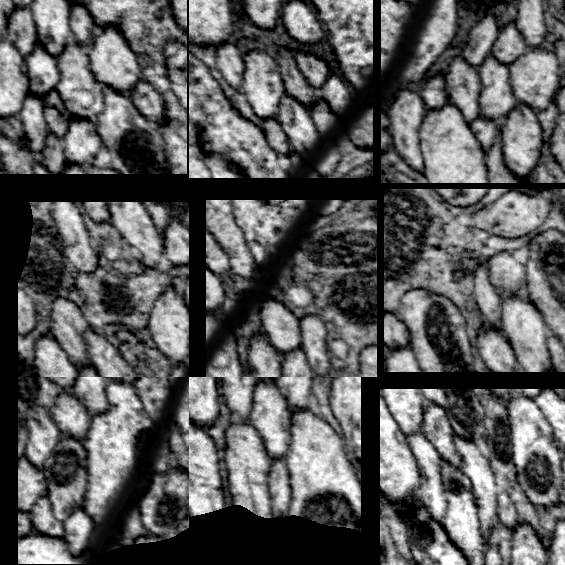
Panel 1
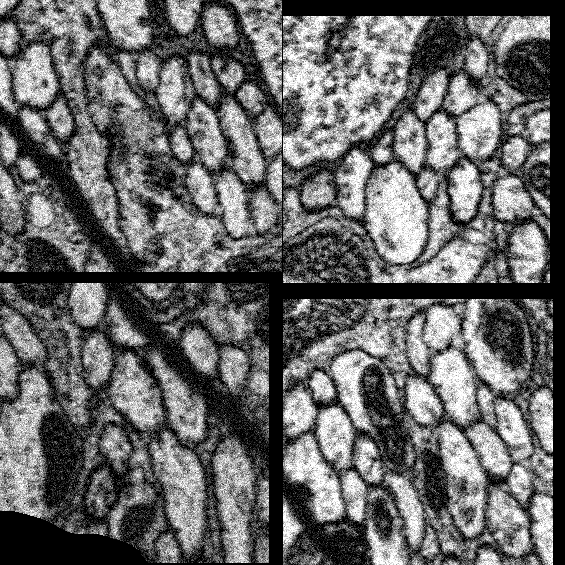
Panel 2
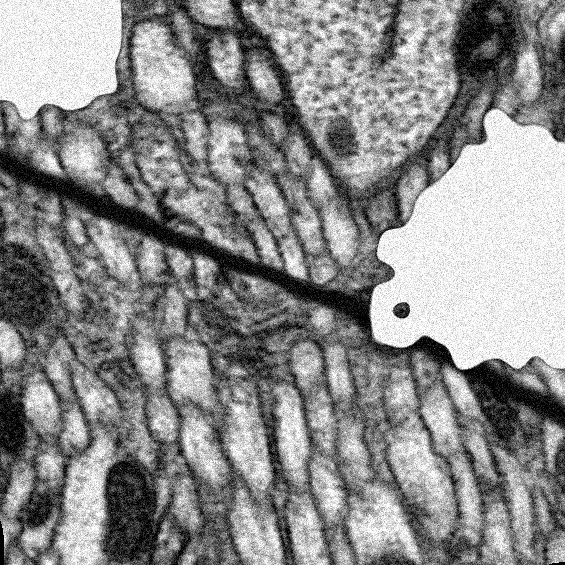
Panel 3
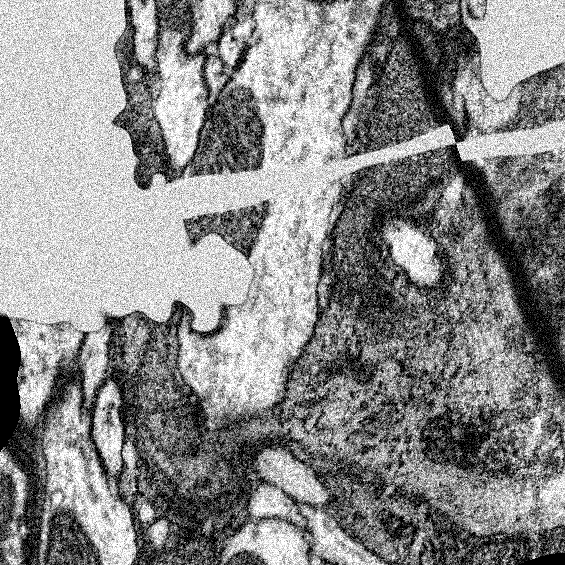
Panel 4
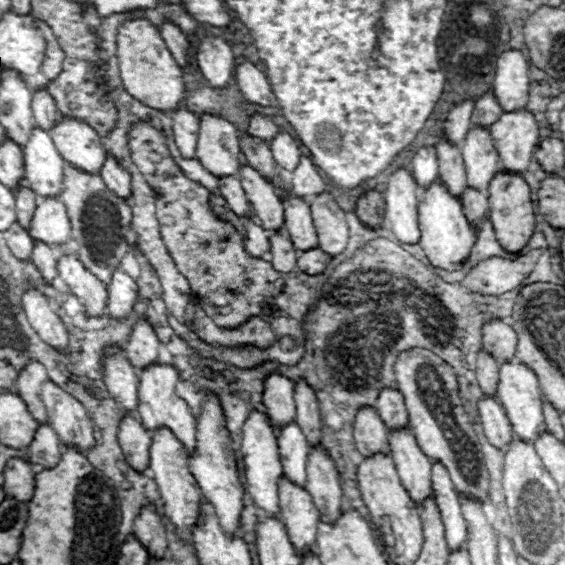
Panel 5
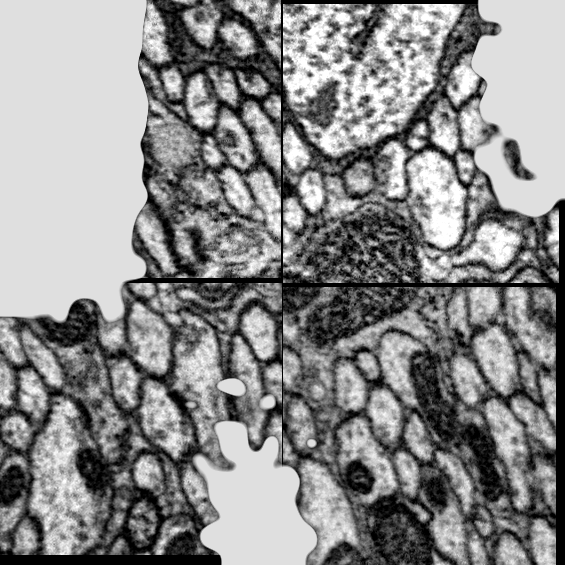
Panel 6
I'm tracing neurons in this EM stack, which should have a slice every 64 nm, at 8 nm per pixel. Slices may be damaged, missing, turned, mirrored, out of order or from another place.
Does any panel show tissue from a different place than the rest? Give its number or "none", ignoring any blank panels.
4

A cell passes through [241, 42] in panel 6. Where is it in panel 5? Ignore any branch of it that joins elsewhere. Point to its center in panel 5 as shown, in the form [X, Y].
[254, 85]

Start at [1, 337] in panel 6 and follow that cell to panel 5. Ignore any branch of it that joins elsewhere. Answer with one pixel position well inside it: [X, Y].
[29, 383]

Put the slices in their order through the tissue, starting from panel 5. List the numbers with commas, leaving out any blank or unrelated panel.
5, 3, 1, 2, 6

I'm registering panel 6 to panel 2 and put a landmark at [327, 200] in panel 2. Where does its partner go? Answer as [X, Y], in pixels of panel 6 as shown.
[368, 194]

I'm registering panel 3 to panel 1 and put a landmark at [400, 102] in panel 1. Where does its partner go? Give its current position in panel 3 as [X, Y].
[407, 168]

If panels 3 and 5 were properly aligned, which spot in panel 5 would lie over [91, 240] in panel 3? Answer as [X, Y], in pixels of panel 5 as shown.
[58, 262]

